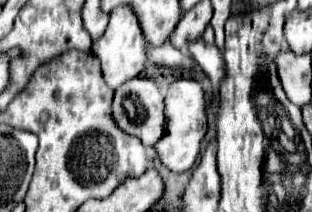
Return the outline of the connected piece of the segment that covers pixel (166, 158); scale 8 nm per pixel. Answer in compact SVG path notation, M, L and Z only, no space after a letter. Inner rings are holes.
M179 79L171 83L165 95L165 135L155 145L161 163L175 173L189 171L201 153L201 141L205 133L207 115L205 115L205 91L201 83L195 79Z

